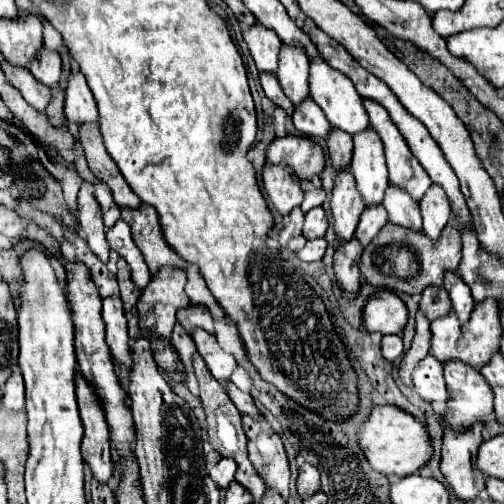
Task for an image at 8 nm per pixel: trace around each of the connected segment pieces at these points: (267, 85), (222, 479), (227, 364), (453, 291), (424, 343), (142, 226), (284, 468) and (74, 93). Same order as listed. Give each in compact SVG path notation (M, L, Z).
M260 74L260 84L262 84L264 94L266 94L266 96L276 104L276 106L284 108L286 114L292 114L292 112L294 112L292 102L290 102L290 100L286 98L286 94L282 92L280 82L278 82L278 78L276 78L274 74Z
M222 458L216 466L212 466L210 470L210 478L220 486L220 488L228 488L228 484L234 480L236 474L236 462L230 458Z
M194 330L192 340L196 342L198 352L200 352L200 356L204 358L204 362L206 362L208 370L212 372L212 376L214 376L218 382L222 382L222 384L230 382L230 376L232 376L232 372L234 372L234 368L236 368L236 360L234 360L232 354L224 352L224 350L218 346L216 336L206 334L204 330Z
M446 274L444 290L448 290L452 308L458 316L460 324L466 324L470 318L470 312L474 310L474 300L470 298L470 290L466 290L466 284L462 282L462 278L458 274Z
M418 310L418 314L416 314L416 336L412 340L412 348L404 354L402 364L400 364L400 378L406 386L412 388L412 372L414 372L416 364L428 354L428 350L430 350L430 322Z
M142 204L140 210L122 208L122 220L130 224L132 238L136 246L140 248L152 276L156 276L162 266L174 266L180 270L188 270L188 262L182 260L178 252L174 252L168 246L162 234L162 228L160 228L158 212L152 206Z
M242 416L242 422L248 436L250 462L254 464L256 472L264 480L266 488L278 492L284 500L288 500L290 468L288 468L288 456L284 452L284 444L280 436L268 426L264 418L262 422L250 422L250 418Z
M70 74L68 88L66 88L66 100L64 100L64 112L68 122L74 124L94 124L98 122L98 110L94 96L86 84L86 78L78 74Z

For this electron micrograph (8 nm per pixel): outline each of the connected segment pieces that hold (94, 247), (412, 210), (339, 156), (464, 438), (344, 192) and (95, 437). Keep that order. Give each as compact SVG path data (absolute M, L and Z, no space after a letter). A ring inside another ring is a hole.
M82 182L78 192L78 224L82 230L82 236L86 238L90 250L96 254L96 258L102 264L108 264L108 240L106 240L106 228L102 224L102 212L94 198L94 186L90 182Z
M388 186L382 206L384 206L386 212L388 212L390 224L402 226L402 228L406 228L406 230L422 232L420 208L418 208L418 204L416 204L404 190L398 190L398 188L394 188L394 186Z
M332 130L330 138L328 138L328 154L330 154L330 162L334 172L344 172L350 168L352 162L352 138L350 134L342 132L342 130Z
M478 424L466 430L466 434L444 430L440 472L462 502L474 502L484 490L484 476L474 470L474 458L482 444L482 428L484 426Z
M350 172L338 174L330 200L334 234L338 240L352 240L364 208L366 206L362 206L362 198L358 198L358 190L354 186L354 176Z
M82 376L76 378L76 398L78 398L80 418L84 424L82 456L92 468L92 474L98 482L110 482L114 476L114 462L110 452L108 424L102 414L98 398L94 398L90 384Z

